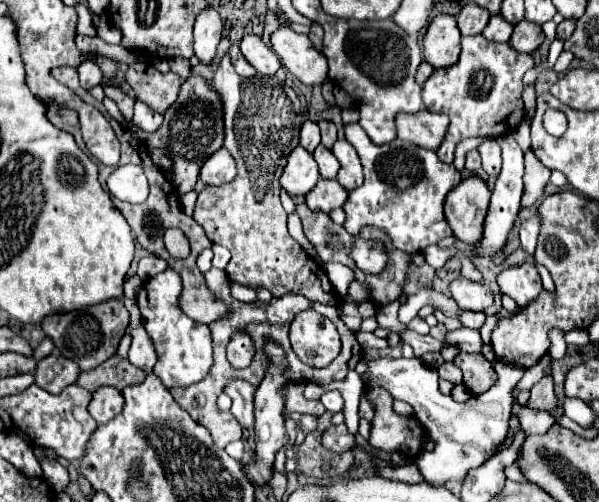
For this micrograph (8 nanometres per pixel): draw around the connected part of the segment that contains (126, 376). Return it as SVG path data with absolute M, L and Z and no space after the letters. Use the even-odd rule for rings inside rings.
M113 356L107 362L103 362L103 366L97 366L91 372L81 372L77 386L89 392L95 392L101 386L113 386L113 388L123 390L127 384L141 382L143 378L145 378L143 370L135 368L129 360Z

